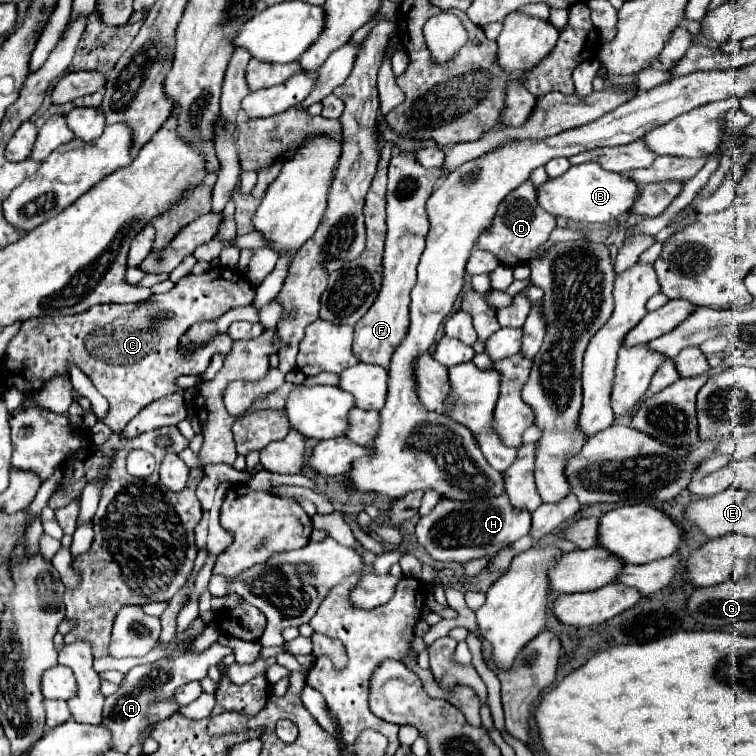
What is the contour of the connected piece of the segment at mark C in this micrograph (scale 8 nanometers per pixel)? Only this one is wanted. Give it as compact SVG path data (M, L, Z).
M216 266L200 276L188 274L178 280L178 284L166 292L166 294L154 294L148 298L148 302L138 302L138 304L98 304L88 308L86 312L74 314L74 316L46 316L46 318L32 318L24 322L18 330L18 334L10 340L6 346L6 356L2 360L2 380L8 388L16 388L18 392L24 394L24 400L20 408L30 408L30 406L40 406L36 402L36 392L54 376L70 374L70 364L78 366L96 386L96 390L108 400L110 410L102 418L106 426L112 430L122 430L144 406L150 402L168 396L176 392L176 378L182 374L202 374L214 352L228 354L232 348L232 340L226 334L220 334L216 342L210 342L206 346L182 352L178 348L180 336L194 324L194 322L204 322L204 320L216 320L230 308L238 306L248 306L254 298L254 288L252 284L238 274L236 270Z

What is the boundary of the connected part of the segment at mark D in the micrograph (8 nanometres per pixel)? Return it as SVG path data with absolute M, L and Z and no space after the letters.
M524 182L524 186L518 186L504 198L500 204L500 210L496 212L494 224L488 230L488 234L482 234L478 238L478 248L492 252L502 266L514 268L518 264L526 264L532 254L544 244L550 236L550 232L556 228L556 218L548 212L544 212L536 202L536 186L532 182Z

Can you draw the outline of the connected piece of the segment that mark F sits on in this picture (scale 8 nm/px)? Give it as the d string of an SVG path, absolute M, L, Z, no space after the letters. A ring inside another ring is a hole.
M416 148L402 150L392 156L388 164L388 236L386 236L386 250L382 260L382 288L378 298L370 306L370 310L356 322L354 332L354 356L366 364L378 364L388 370L392 354L396 346L404 340L408 332L408 306L410 306L410 290L416 284L416 266L420 254L424 252L424 238L428 234L428 214L426 214L426 200L430 198L434 184L440 178L440 170L426 170L422 168L416 158Z

